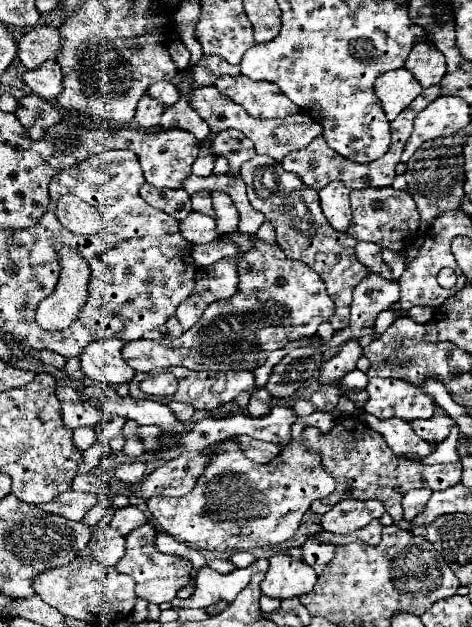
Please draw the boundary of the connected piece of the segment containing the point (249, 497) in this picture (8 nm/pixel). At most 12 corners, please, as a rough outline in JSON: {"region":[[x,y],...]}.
{"region":[[291,425],[267,465],[239,443],[213,447],[193,491],[145,501],[157,525],[195,549],[251,551],[295,535],[335,491]]}

